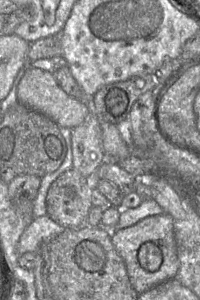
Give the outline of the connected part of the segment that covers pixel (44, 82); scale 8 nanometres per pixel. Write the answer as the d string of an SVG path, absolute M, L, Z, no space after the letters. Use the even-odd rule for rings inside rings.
M28 67L25 71L18 85L17 100L46 115L61 128L77 127L90 113L88 103L68 95L53 72L34 67Z

